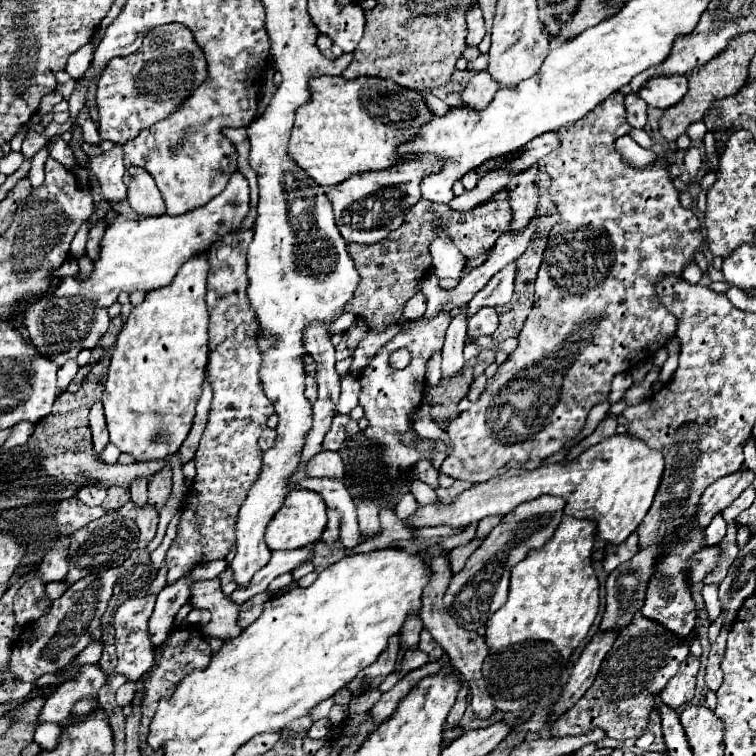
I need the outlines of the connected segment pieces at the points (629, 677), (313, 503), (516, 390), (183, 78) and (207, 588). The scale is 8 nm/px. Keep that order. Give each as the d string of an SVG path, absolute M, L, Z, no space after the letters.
M641 612L635 614L635 622L631 622L627 630L621 630L583 698L551 724L551 736L577 736L593 728L605 730L607 736L615 740L639 738L645 734L649 728L649 714L655 708L655 698L659 698L663 686L677 674L679 664L689 656L691 640L693 634L675 638L675 634L665 626L659 626L659 622L643 618Z
M295 488L287 494L287 500L283 502L281 510L277 510L277 514L267 524L265 542L267 542L269 550L303 548L303 546L309 546L321 538L325 524L327 524L327 508L325 508L323 498L319 498L319 494L315 494L315 492Z
M611 94L611 98L607 98L607 102L601 102L591 114L587 114L587 118L573 122L571 126L563 126L561 132L561 146L559 150L553 150L551 154L543 156L539 160L539 170L545 170L551 176L551 188L549 194L553 198L553 202L557 204L557 210L561 214L561 222L557 222L551 232L549 232L549 240L547 240L547 248L543 254L543 262L539 268L539 276L535 280L535 302L533 308L525 320L525 326L519 332L519 346L515 351L509 354L509 358L497 368L495 376L491 376L487 380L487 388L483 390L481 398L471 404L469 410L461 412L457 418L453 418L447 426L447 434L451 440L451 452L449 456L443 460L441 464L441 472L455 478L455 480L469 480L473 484L477 482L485 482L489 478L495 478L503 472L507 472L509 468L525 468L525 470L535 470L543 464L543 460L547 460L551 454L559 452L569 440L573 440L585 426L587 414L595 404L601 404L607 400L609 390L611 390L611 380L615 374L625 372L627 368L637 366L637 362L641 362L645 356L653 358L655 352L667 344L669 336L677 330L677 320L671 318L671 314L663 308L663 304L655 298L655 282L659 280L659 276L663 274L681 274L683 266L694 259L696 251L700 251L704 242L703 235L700 231L700 222L697 216L683 208L679 204L679 190L673 186L673 182L669 180L669 170L667 164L659 158L653 166L645 168L645 170L637 170L631 168L617 152L615 152L615 140L623 134L627 134L631 130L631 126L625 120L625 106L623 106L623 94Z
M163 24L149 30L141 48L125 58L113 58L97 82L99 136L125 144L139 130L173 114L207 78L205 54L183 24Z
M219 578L209 582L193 584L191 588L191 606L207 608L211 612L211 622L203 626L207 636L215 636L223 642L241 634L241 626L237 624L237 604L233 604L219 586Z

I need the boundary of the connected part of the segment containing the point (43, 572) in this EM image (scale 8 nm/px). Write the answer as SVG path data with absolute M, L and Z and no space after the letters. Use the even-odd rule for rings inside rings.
M59 538L57 544L45 554L39 566L39 578L47 582L59 582L67 574L67 546L69 538Z

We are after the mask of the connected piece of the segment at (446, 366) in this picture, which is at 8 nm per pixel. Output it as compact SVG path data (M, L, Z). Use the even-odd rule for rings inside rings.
M465 316L453 318L447 328L447 340L445 340L445 346L441 352L443 376L455 376L463 368L463 364L465 364L465 358L463 358L465 336L467 336L467 318Z

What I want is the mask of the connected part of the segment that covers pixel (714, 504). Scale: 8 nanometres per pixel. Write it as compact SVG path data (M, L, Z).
M741 468L733 474L727 474L723 478L717 478L711 486L707 486L707 490L703 492L703 500L699 504L699 512L697 512L697 524L701 528L705 528L709 524L709 520L713 518L713 514L721 512L725 506L729 506L747 486L751 486L755 478L755 472L749 468Z

